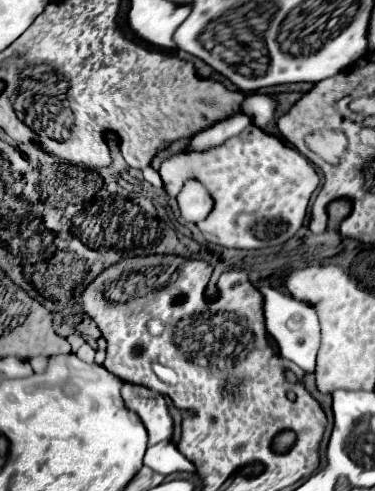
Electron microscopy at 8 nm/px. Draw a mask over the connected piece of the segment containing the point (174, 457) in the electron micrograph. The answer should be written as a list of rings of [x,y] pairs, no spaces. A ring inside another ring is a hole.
[[[171,441],[157,443],[157,445],[149,447],[145,453],[145,465],[151,467],[153,471],[161,473],[161,475],[179,473],[179,471],[185,471],[185,473],[197,471],[195,463],[189,461],[187,457],[183,457]]]

